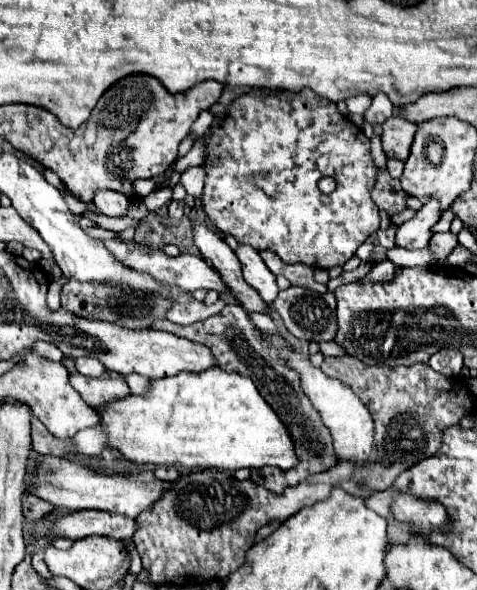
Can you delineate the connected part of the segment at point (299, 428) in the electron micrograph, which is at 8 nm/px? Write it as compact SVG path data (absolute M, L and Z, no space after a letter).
M230 303L218 315L212 315L206 321L198 321L192 325L176 325L170 321L158 321L158 323L154 323L154 329L170 331L178 337L190 339L194 343L202 343L202 345L210 347L210 351L216 359L216 367L220 367L226 373L240 373L244 377L250 377L254 381L254 385L258 387L258 391L268 401L268 405L278 413L278 417L290 431L290 437L294 437L294 443L296 443L294 453L298 455L300 463L282 473L272 473L272 467L254 469L254 471L250 471L250 479L254 483L266 487L268 491L282 493L286 487L298 485L308 475L328 471L330 467L334 467L338 463L338 455L334 455L330 431L324 427L318 411L314 409L310 399L304 395L304 391L298 383L298 373L290 371L290 367L286 367L282 363L282 359L278 359L278 351L274 351L274 347L270 347L270 339L262 339L262 331L252 323L250 315L240 305Z

